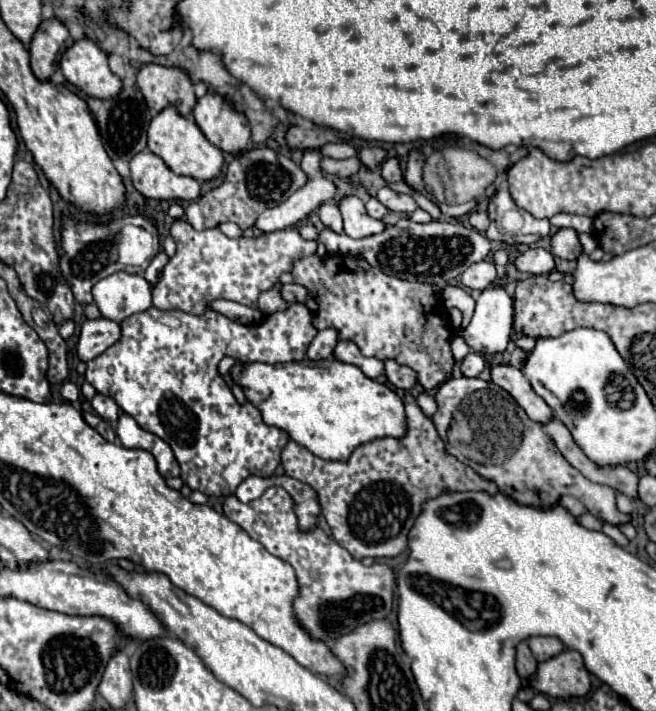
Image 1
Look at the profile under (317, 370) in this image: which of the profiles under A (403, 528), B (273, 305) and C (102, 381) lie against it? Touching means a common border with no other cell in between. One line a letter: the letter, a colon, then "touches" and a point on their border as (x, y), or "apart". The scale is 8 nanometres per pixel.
A: touches (359, 444)
B: apart
C: touches (266, 423)

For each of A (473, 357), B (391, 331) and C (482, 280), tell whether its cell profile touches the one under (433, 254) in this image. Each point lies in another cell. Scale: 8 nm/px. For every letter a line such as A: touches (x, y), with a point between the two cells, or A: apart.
A: apart
B: touches (367, 262)
C: touches (469, 266)

